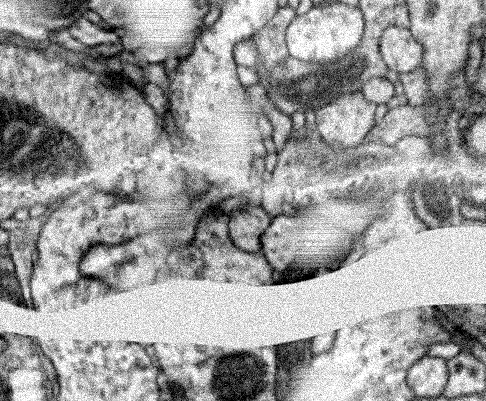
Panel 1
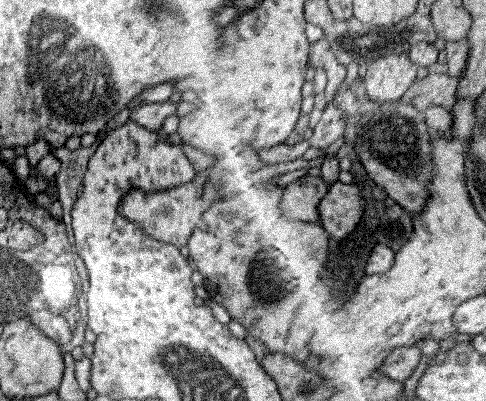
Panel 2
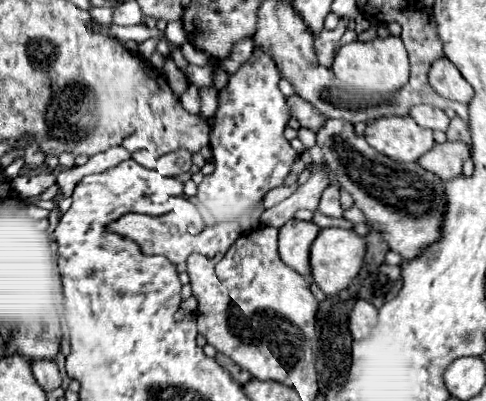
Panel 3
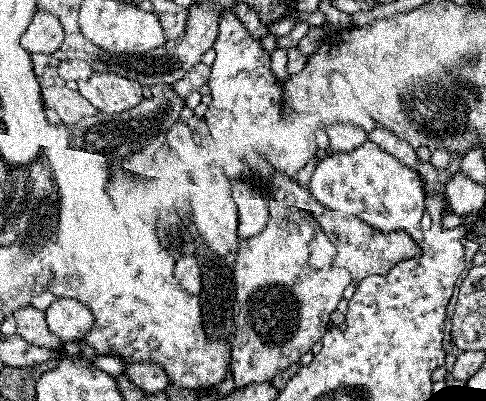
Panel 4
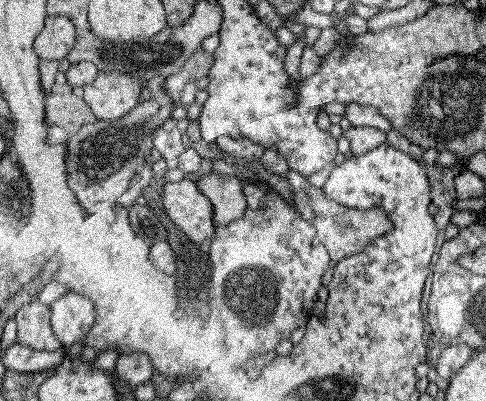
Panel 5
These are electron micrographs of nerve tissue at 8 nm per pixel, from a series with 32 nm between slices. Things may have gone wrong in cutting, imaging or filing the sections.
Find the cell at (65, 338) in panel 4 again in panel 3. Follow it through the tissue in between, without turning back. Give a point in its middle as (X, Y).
(465, 377)

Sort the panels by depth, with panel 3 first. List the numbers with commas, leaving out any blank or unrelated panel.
3, 4, 5, 2, 1

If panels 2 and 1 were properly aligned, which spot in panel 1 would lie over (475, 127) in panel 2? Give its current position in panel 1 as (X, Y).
(451, 145)

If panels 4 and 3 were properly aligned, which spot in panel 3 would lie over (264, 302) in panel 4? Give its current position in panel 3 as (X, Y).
(281, 331)

